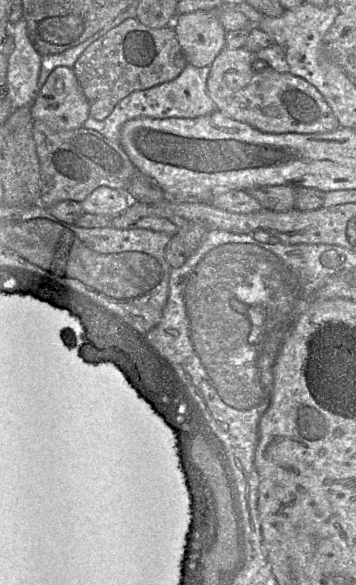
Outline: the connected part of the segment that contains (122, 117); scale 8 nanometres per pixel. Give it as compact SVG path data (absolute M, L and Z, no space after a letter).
M187 63L181 74L174 80L131 93L114 107L107 118L96 120L90 115L84 123L84 127L95 130L107 139L119 143L122 126L132 119L140 117L154 119L197 118L211 114L217 108L207 92L209 72L210 66L198 68Z

